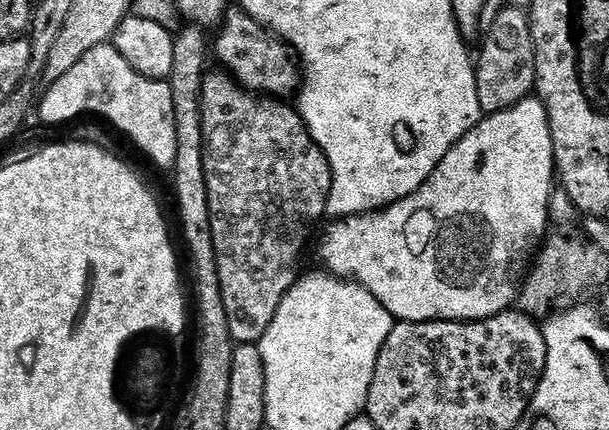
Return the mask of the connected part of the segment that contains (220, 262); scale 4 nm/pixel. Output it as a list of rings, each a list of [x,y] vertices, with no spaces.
[[[226,71],[203,77],[203,161],[209,190],[211,233],[219,285],[236,344],[258,344],[269,330],[287,291],[301,275],[299,259],[319,219],[324,219],[331,189],[331,167],[315,145],[298,107],[248,90]]]

